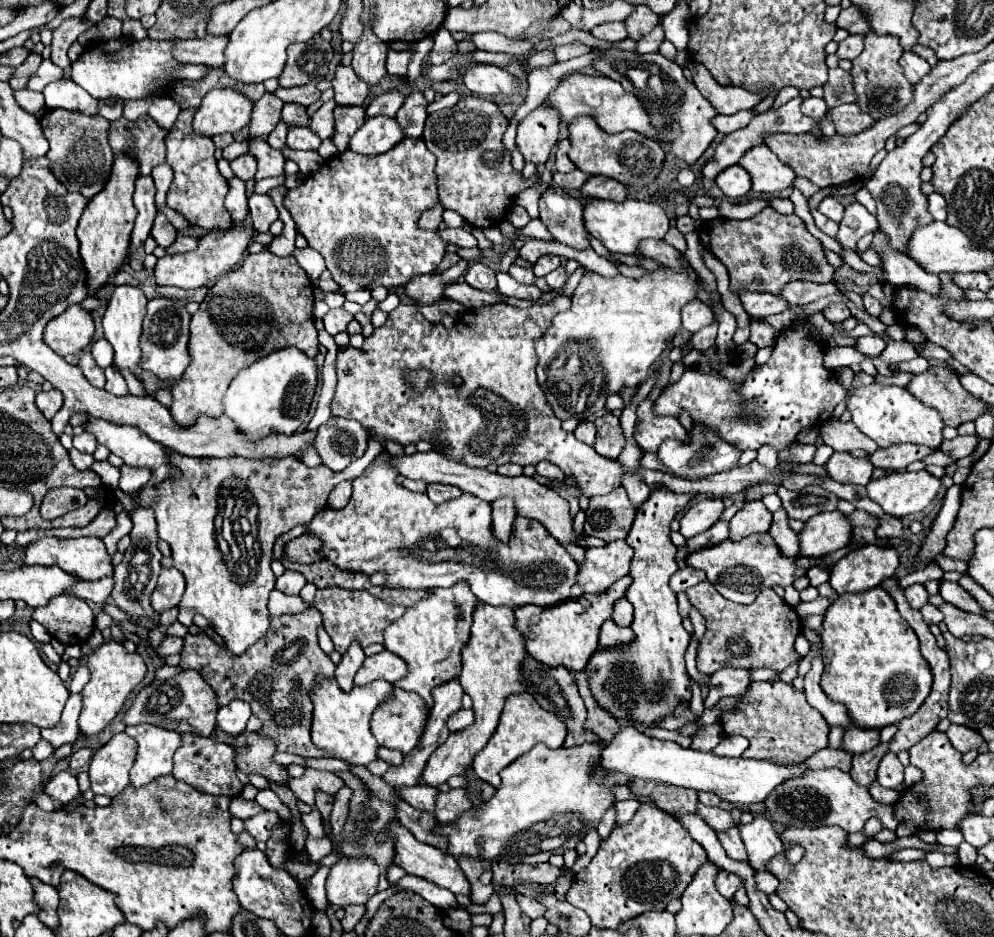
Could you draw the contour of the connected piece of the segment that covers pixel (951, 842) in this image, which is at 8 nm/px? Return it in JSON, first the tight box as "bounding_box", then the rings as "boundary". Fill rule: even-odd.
{"bounding_box":[936,830,964,847],"boundary":[[[941,830],[936,832],[937,842],[952,847],[958,847],[964,841],[963,835],[958,830]]]}

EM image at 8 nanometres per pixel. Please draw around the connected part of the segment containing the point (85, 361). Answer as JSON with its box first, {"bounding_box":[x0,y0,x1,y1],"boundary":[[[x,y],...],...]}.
{"bounding_box":[77,351,105,389],"boundary":[[[85,351],[77,363],[77,367],[81,369],[81,373],[87,377],[87,381],[99,389],[105,387],[105,375],[103,369],[95,363],[95,359],[91,357],[91,351]]]}

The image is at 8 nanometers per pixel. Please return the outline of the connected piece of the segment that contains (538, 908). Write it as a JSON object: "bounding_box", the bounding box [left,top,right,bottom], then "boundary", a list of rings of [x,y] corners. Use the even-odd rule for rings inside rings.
{"bounding_box":[517,895,545,919],"boundary":[[[517,895],[517,901],[519,901],[519,907],[531,917],[531,919],[537,919],[545,913],[545,907],[541,903],[537,903],[535,899],[529,899],[529,897],[521,897]]]}

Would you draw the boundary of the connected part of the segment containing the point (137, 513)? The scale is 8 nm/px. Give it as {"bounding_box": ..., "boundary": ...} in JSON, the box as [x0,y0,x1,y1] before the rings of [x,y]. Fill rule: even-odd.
{"bounding_box":[113,507,161,619],"boundary":[[[137,507],[133,511],[129,511],[129,517],[133,521],[133,529],[129,533],[131,537],[131,545],[123,555],[123,561],[117,565],[115,569],[115,587],[113,587],[113,601],[117,603],[119,609],[123,609],[125,613],[129,613],[133,619],[139,617],[153,617],[157,613],[153,613],[153,607],[149,605],[149,597],[155,589],[157,577],[161,573],[161,551],[157,549],[157,523],[155,523],[155,515],[153,509],[149,507]]]}

